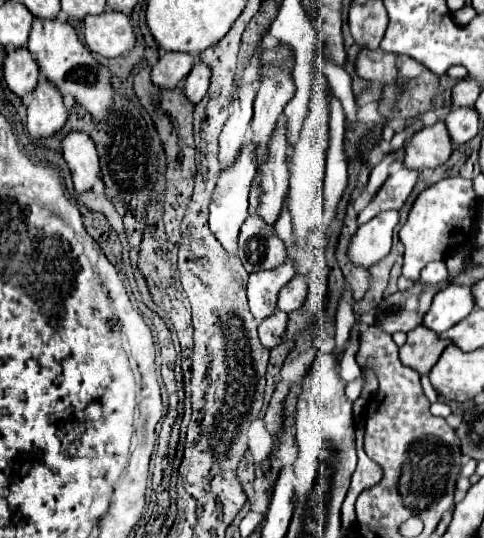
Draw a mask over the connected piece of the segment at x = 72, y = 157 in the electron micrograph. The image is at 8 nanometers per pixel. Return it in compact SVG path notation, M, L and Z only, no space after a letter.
M71 130L63 142L63 158L71 168L71 176L75 182L75 190L77 192L85 192L93 186L93 182L99 176L99 156L95 150L95 144L89 136L85 136L85 132L79 130Z

